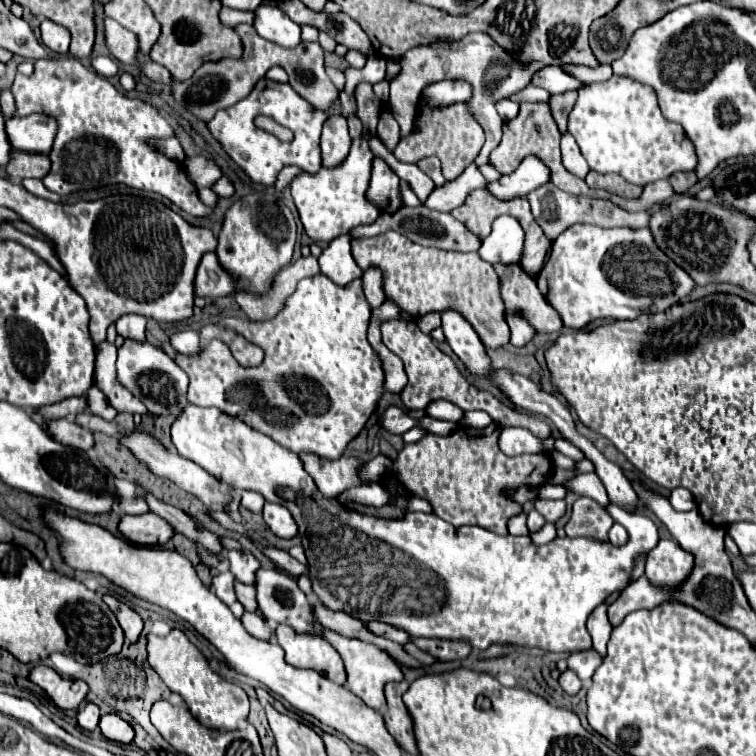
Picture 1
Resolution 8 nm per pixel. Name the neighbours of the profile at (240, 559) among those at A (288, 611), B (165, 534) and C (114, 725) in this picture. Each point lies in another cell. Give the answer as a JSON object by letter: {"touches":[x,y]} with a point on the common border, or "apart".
{"A":{"touches":[255,575]},"B":"apart","C":"apart"}

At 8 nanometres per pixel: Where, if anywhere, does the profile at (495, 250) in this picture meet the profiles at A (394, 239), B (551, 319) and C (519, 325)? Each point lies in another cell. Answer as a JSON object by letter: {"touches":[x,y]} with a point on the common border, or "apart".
{"A":{"touches":[484,259]},"B":{"touches":[506,263]},"C":"apart"}

